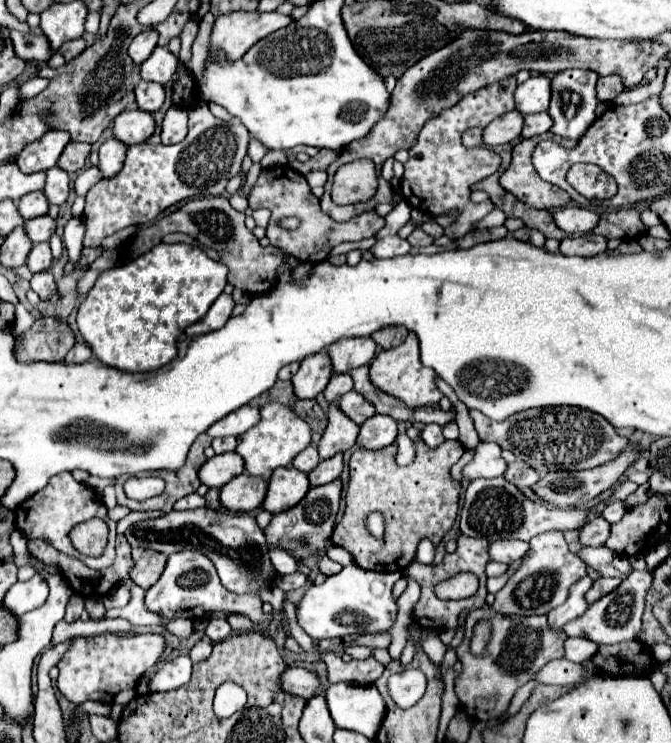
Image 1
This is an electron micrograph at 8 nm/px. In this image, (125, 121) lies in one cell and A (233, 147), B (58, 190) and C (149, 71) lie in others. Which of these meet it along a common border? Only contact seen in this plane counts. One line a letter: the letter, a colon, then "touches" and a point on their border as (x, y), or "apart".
A: touches (137, 144)
B: apart
C: apart

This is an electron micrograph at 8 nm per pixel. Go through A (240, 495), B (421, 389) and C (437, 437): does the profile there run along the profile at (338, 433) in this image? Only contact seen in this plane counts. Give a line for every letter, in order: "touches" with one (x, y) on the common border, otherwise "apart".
A: apart
B: apart
C: apart

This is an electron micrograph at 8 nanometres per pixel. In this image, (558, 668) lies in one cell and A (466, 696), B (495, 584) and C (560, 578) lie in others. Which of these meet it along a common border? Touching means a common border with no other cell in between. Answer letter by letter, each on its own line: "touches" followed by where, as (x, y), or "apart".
A: touches (545, 664)
B: apart
C: apart

